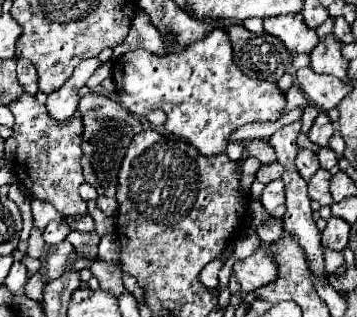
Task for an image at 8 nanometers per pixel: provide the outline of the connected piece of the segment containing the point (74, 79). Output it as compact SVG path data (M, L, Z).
M99 58L81 62L75 68L75 74L61 86L61 90L47 96L47 110L49 110L49 114L53 114L55 120L67 120L75 114L77 104L79 104L79 88L85 86L85 82L93 76L93 72L101 64L103 62Z

